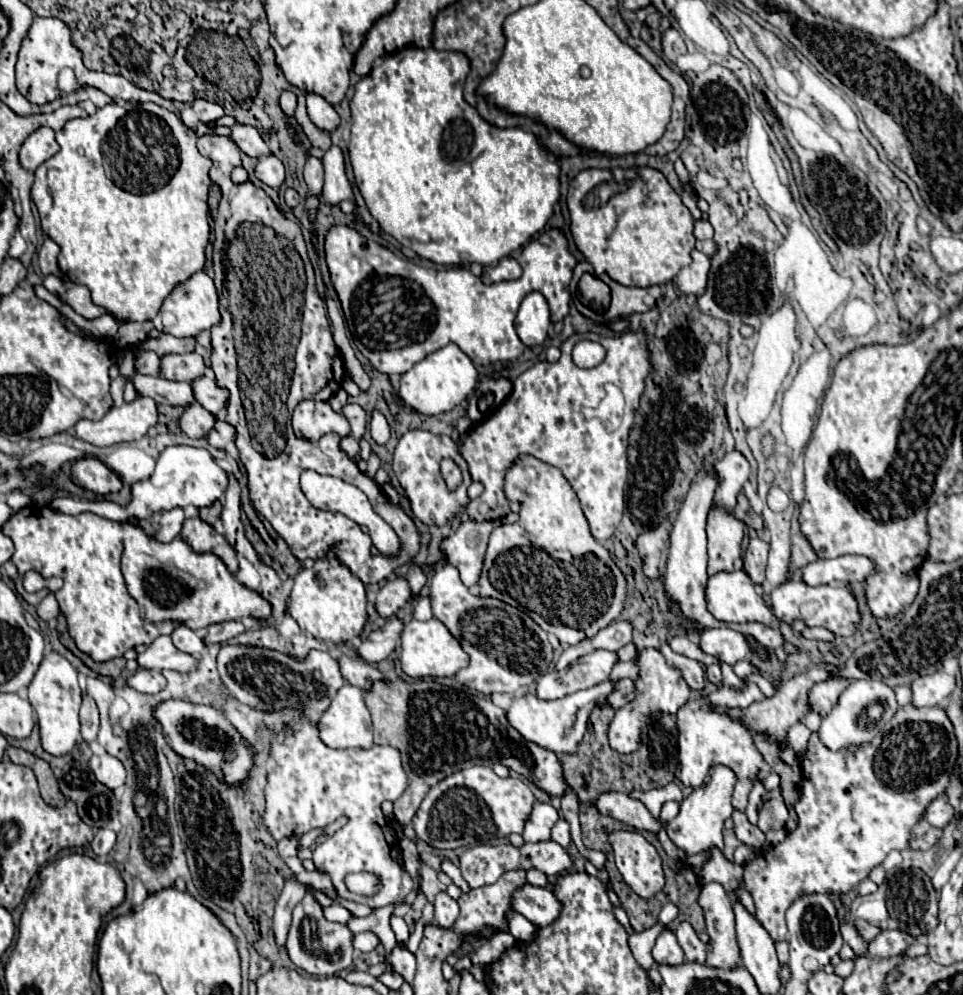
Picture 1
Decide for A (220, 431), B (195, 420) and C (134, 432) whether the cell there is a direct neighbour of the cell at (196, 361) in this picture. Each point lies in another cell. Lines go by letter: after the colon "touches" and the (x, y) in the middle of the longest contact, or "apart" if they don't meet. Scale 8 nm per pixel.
A: apart
B: apart
C: apart

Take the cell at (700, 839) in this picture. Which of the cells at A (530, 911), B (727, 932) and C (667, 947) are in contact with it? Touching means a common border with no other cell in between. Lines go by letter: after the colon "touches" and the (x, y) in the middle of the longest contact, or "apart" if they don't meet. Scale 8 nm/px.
A: apart
B: apart
C: apart

